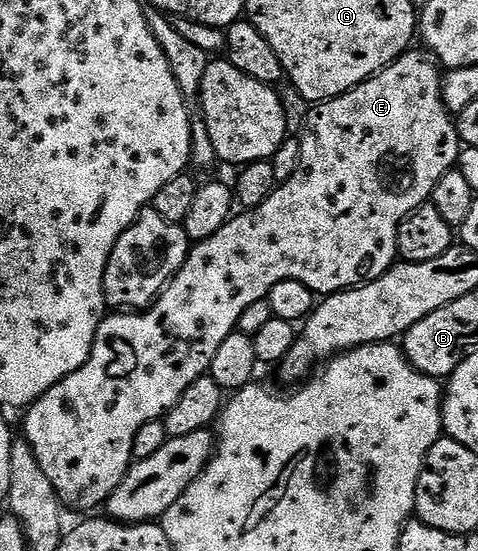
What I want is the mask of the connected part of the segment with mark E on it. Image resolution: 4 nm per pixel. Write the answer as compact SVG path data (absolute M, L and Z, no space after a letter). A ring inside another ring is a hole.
M410 49L405 54L399 56L394 63L384 67L379 73L375 73L367 81L363 81L355 89L351 89L347 93L343 93L339 97L329 99L325 103L316 104L310 110L309 117L305 122L304 132L300 136L301 141L301 160L299 161L299 169L295 169L295 173L285 183L280 184L271 193L271 197L267 197L267 201L263 201L263 205L246 210L244 213L234 214L233 218L229 220L227 225L223 225L223 229L219 229L219 233L215 233L210 239L202 239L194 242L189 248L189 255L185 259L185 264L179 269L177 276L168 283L167 286L158 295L157 300L154 301L153 306L148 309L133 309L128 313L109 313L102 319L99 329L95 333L95 341L91 345L91 357L87 357L87 361L79 369L75 369L75 373L71 373L63 381L59 381L59 385L55 385L51 389L47 389L47 393L43 393L43 397L36 399L32 407L24 412L25 415L25 431L23 431L23 438L31 445L31 449L35 453L35 457L39 457L39 465L43 465L43 473L47 473L47 478L51 481L51 485L55 485L55 493L61 499L62 504L66 508L69 507L73 511L89 511L85 513L93 513L93 511L100 508L109 498L111 493L125 480L125 475L128 473L131 464L134 462L133 446L135 445L135 433L139 433L139 429L143 429L143 425L147 425L147 421L155 421L161 419L166 411L171 409L171 405L175 405L175 401L179 401L179 397L183 397L183 392L187 389L187 385L191 385L191 381L195 381L200 375L208 372L211 361L215 357L215 352L219 350L219 345L223 345L223 341L227 341L227 337L237 330L237 322L239 317L243 317L243 309L247 309L247 305L255 305L255 301L260 299L268 299L270 289L279 281L303 281L303 285L307 285L307 289L311 289L318 296L324 297L333 295L336 291L348 291L351 287L361 287L364 283L375 281L379 277L383 277L383 273L387 273L390 267L394 266L395 260L398 258L397 253L397 230L404 219L408 217L415 209L419 209L419 205L430 202L435 185L439 185L439 177L443 177L443 173L454 170L457 166L457 158L462 149L462 141L457 132L457 124L454 116L450 115L448 109L443 105L443 97L441 96L441 76L442 72L439 70L438 64L424 50L416 51Z

